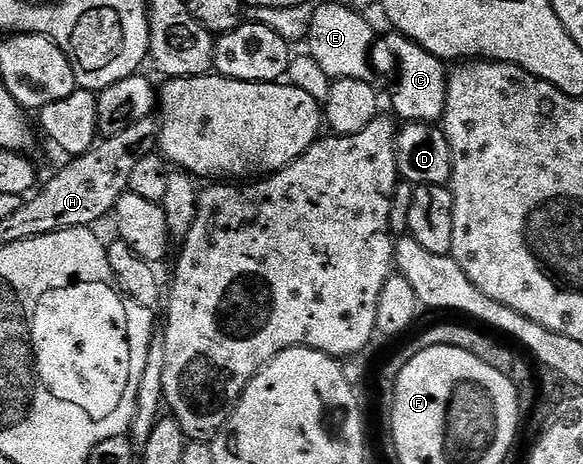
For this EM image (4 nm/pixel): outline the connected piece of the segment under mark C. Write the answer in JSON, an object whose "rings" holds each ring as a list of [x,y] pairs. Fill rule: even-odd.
{"rings":[[[393,30],[387,36],[379,35],[370,47],[370,66],[390,87],[390,104],[393,115],[402,122],[434,124],[441,121],[446,109],[446,81],[448,68],[428,50]]]}

